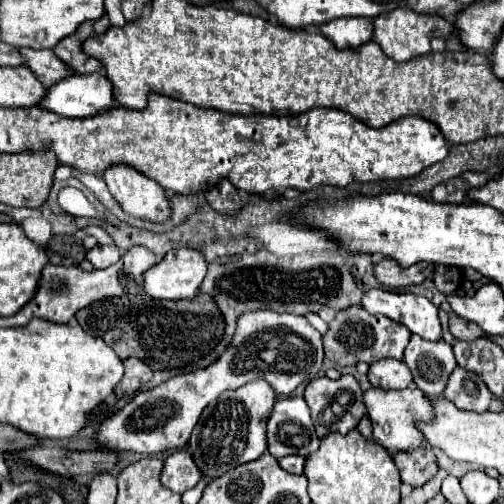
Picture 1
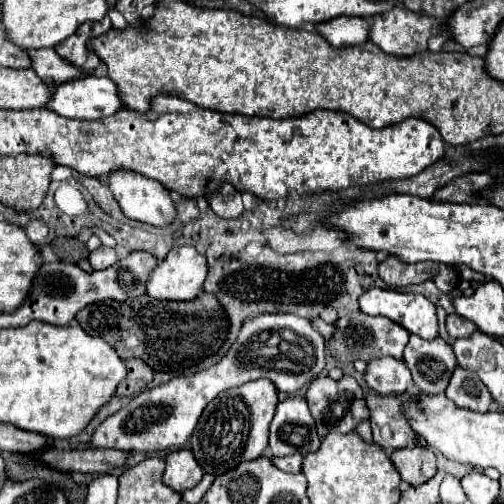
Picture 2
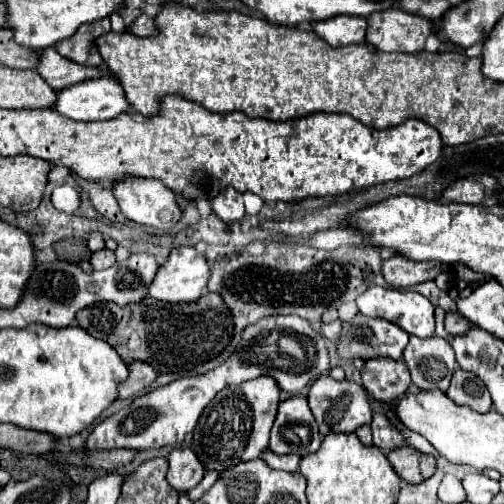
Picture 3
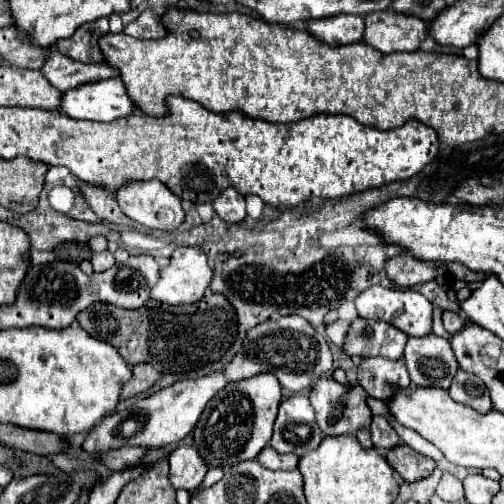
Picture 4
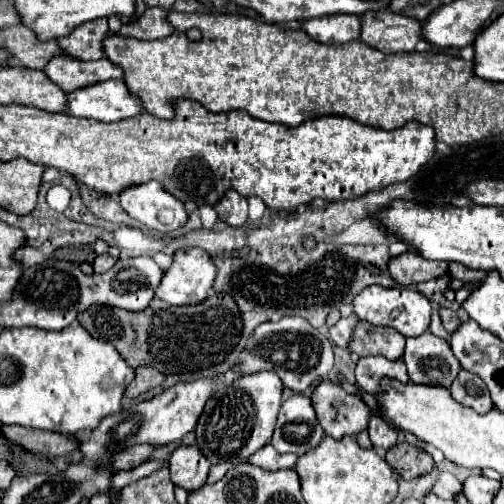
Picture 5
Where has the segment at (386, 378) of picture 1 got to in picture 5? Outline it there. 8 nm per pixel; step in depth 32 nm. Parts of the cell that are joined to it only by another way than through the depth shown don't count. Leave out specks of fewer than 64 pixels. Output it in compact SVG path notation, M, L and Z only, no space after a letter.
M364 356L356 364L356 382L370 394L378 392L380 378L388 376L400 382L410 382L406 364L402 360L388 360L384 356Z

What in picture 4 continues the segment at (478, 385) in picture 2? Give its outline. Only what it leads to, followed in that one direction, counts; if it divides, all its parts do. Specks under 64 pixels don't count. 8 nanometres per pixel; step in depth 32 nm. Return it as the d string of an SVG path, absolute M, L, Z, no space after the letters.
M458 370L456 378L452 380L452 386L450 386L450 396L452 396L452 400L466 404L480 414L486 414L488 410L492 410L492 400L490 400L486 384L470 372Z

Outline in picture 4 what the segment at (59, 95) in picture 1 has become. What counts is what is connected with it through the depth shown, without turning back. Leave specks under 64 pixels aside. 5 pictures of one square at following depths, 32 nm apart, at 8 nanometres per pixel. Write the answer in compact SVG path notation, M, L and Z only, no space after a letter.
M120 78L100 80L96 84L86 84L76 90L68 90L62 96L62 108L66 116L78 120L98 120L112 122L134 114L138 108L126 92Z

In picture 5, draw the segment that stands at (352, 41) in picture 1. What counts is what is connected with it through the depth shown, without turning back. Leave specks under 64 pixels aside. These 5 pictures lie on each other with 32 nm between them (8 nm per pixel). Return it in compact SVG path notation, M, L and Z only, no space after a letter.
M324 16L320 20L304 20L300 28L320 44L344 44L358 40L360 36L358 16Z

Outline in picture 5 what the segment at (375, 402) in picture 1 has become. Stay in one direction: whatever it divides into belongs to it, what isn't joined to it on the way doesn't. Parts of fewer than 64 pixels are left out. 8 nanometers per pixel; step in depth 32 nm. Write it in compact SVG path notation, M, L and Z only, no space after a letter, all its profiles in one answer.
M372 416L368 422L368 434L370 440L374 444L374 448L392 448L392 444L398 442L398 434L388 428L388 424L384 424L384 420L380 420L378 416Z

